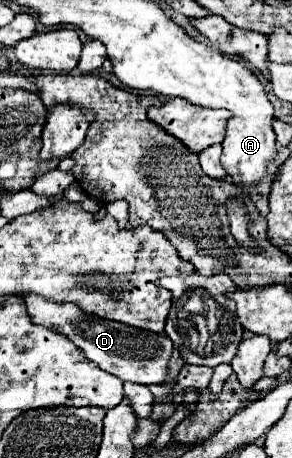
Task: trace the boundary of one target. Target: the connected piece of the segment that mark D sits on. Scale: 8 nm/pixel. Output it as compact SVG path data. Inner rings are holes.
M24 295L22 299L24 299L24 303L28 307L28 313L30 313L34 323L54 327L56 331L62 331L100 369L120 377L122 381L132 381L132 383L140 383L140 385L156 385L156 383L166 381L168 361L172 357L174 343L164 333L158 335L158 333L152 333L152 331L134 329L130 325L122 325L122 323L108 321L108 319L102 319L102 317L96 317L96 315L88 315L72 303L58 305L58 303L46 301L38 295Z

